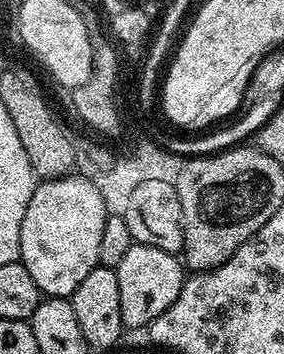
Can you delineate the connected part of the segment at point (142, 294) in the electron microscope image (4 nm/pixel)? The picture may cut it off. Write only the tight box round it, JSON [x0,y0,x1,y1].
[115,242,187,332]

